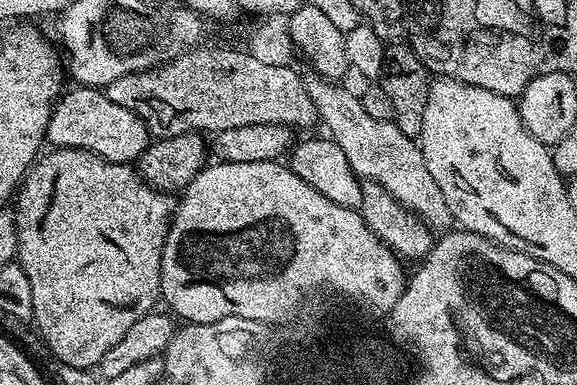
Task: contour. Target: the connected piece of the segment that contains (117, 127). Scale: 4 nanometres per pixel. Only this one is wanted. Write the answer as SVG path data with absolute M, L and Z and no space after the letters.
M71 87L60 96L51 109L45 141L48 146L57 149L84 149L101 155L106 161L126 165L138 162L149 144L149 134L140 117L133 115L133 111L125 111L125 107L117 107L117 103L113 103L113 99L109 99L102 88Z

